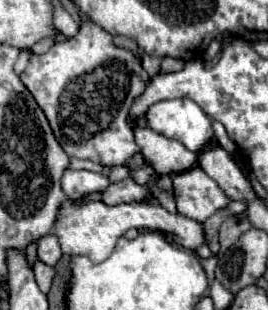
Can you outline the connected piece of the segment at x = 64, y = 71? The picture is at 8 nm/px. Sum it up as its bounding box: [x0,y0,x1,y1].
[19,18,149,166]

